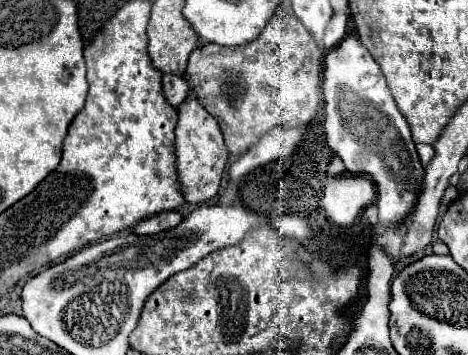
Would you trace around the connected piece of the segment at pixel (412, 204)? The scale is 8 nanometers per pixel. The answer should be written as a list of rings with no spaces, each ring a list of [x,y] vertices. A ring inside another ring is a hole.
[[[356,36],[344,38],[326,54],[322,90],[328,146],[344,160],[346,170],[362,172],[374,182],[378,226],[390,228],[400,224],[416,208],[424,182],[424,166],[416,154],[416,142],[408,122],[398,112],[380,66]],[[328,56],[332,62],[328,62]],[[334,60],[340,68],[334,68]]]

